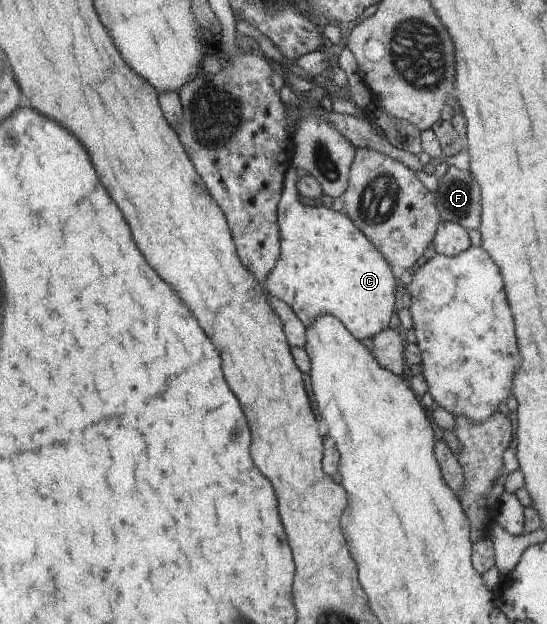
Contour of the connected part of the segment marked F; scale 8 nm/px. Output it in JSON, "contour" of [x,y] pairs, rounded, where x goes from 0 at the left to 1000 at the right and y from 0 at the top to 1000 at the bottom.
{"contour":[[[821,266],[814,280],[801,288],[801,301],[792,313],[806,354],[834,357],[852,369],[872,367],[879,361],[879,316],[876,296],[868,296],[861,277]]]}

